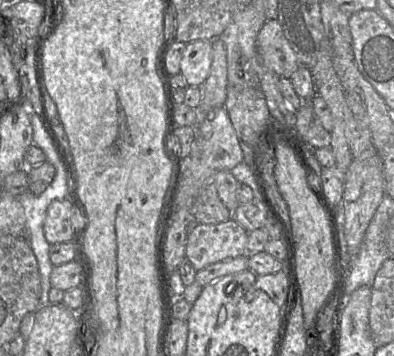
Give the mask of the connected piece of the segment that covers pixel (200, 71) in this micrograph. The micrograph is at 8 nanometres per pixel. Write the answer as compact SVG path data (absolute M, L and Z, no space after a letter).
M199 39L186 43L180 62L180 73L189 86L202 87L212 63L212 40Z

